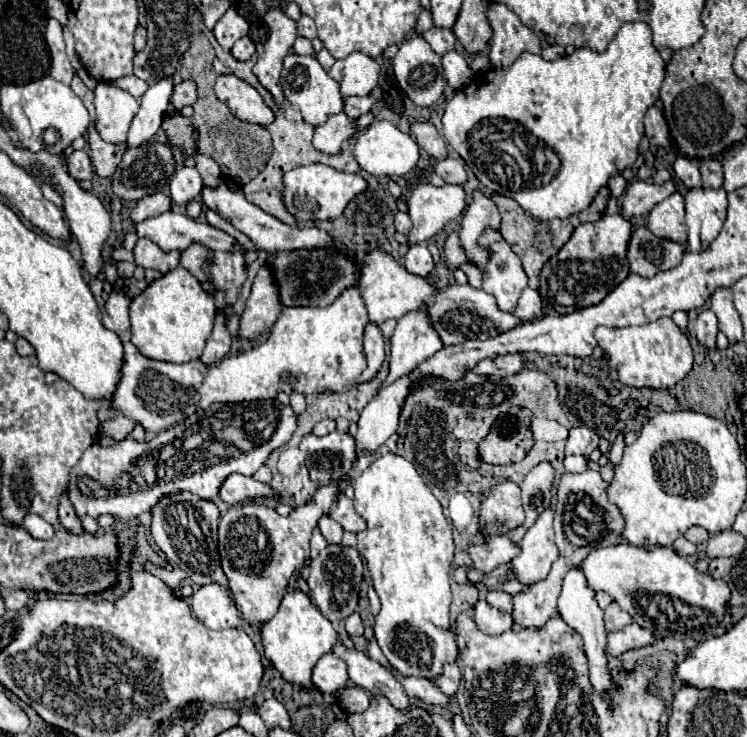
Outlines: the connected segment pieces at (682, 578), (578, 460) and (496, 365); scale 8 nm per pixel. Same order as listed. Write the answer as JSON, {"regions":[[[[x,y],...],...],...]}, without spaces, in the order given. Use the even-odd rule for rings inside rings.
{"regions":[[[[618,543],[614,547],[592,549],[580,563],[580,569],[584,571],[590,589],[608,593],[640,627],[662,637],[692,637],[700,641],[700,635],[704,637],[710,627],[722,623],[730,599],[730,589],[722,579],[698,573],[696,567],[672,547],[640,549],[628,543]]],[[[570,455],[570,457],[564,459],[564,469],[566,469],[568,473],[582,473],[582,471],[586,471],[586,461],[588,461],[588,459],[584,459],[584,457]]],[[[500,355],[494,359],[484,359],[476,363],[476,369],[472,369],[478,375],[496,375],[496,377],[508,377],[518,373],[524,367],[522,357],[516,355]]]]}

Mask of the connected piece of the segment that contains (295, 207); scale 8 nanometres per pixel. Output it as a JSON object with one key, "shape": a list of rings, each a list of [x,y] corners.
{"shape":[[[314,163],[314,165],[304,165],[304,167],[296,167],[292,171],[288,171],[284,175],[284,203],[288,207],[288,211],[296,217],[298,223],[304,221],[314,221],[314,219],[336,219],[342,215],[342,211],[346,209],[346,205],[364,189],[368,187],[368,183],[364,181],[362,175],[348,175],[344,171],[336,171],[328,165],[322,163]]]}

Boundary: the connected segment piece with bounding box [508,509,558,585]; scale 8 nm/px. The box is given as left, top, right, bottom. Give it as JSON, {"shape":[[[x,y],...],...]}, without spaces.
{"shape":[[[546,509],[520,541],[522,551],[508,563],[508,569],[514,573],[516,581],[530,585],[542,581],[550,573],[550,565],[558,559],[552,519],[554,511]]]}

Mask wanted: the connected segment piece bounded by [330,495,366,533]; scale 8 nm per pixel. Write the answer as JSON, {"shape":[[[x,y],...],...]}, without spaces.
{"shape":[[[340,495],[338,497],[338,501],[336,501],[336,505],[332,507],[330,513],[332,513],[332,519],[338,521],[344,527],[344,531],[360,533],[360,531],[366,529],[364,519],[356,513],[356,509],[352,505],[352,499],[348,499],[346,495]]]}

